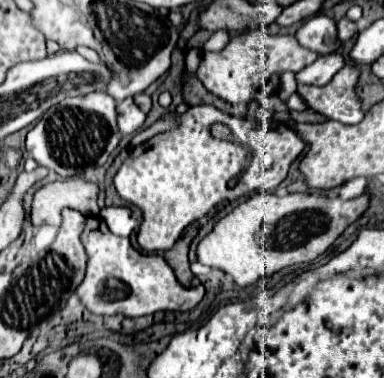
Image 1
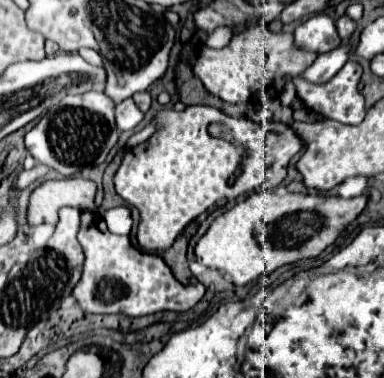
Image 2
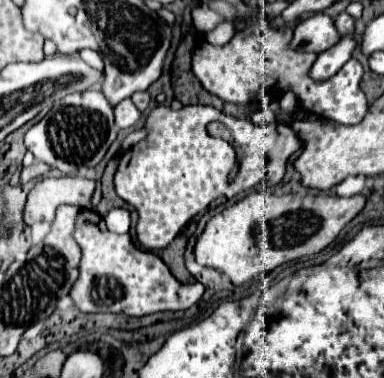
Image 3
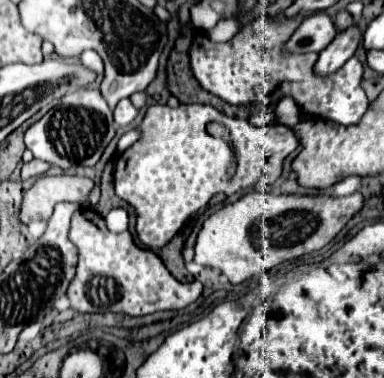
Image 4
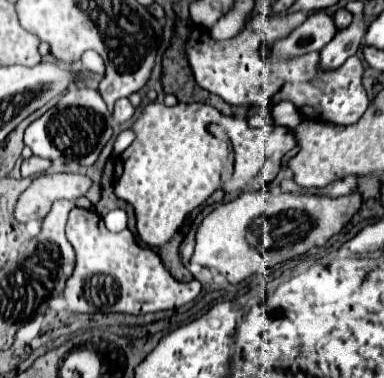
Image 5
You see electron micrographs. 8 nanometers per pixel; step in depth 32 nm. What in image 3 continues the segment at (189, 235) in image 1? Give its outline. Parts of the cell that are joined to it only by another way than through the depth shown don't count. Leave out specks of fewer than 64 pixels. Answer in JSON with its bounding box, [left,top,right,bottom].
[160,234,192,282]

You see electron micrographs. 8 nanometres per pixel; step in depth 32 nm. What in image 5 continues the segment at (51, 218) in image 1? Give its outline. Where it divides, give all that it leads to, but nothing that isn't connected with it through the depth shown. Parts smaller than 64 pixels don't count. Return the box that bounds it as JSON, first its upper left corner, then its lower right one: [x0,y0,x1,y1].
[14,172,92,222]

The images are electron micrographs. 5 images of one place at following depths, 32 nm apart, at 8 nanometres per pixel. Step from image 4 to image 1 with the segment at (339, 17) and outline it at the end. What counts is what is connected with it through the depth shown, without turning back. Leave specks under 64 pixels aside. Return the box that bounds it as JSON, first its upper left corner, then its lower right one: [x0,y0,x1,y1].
[338,18,358,42]

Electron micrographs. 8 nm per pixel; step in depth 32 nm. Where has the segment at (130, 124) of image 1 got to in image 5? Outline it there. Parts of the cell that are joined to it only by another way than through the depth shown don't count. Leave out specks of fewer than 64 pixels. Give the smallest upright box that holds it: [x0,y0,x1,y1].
[114,98,134,122]

